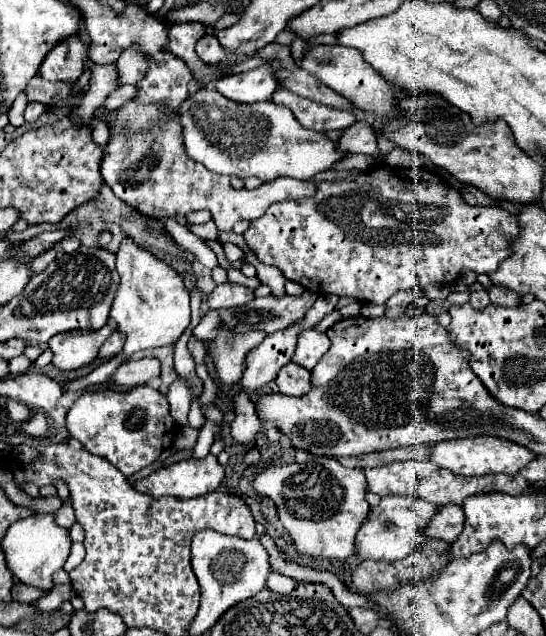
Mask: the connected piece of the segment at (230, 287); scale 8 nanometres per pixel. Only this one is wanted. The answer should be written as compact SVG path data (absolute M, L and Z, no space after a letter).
M223 283L217 285L215 291L209 297L209 307L211 309L221 309L221 307L239 307L241 303L247 303L255 299L255 291L245 287L245 285L235 285L235 283Z

